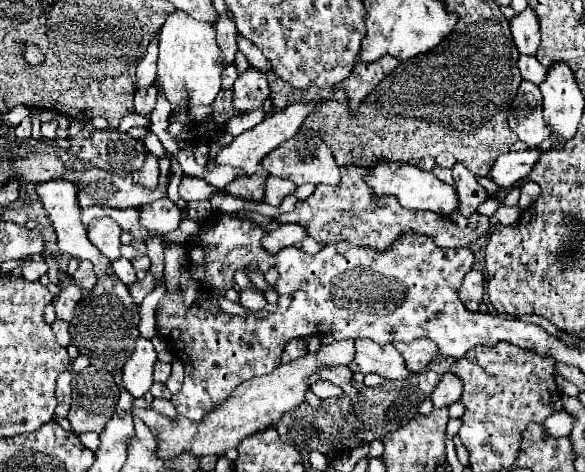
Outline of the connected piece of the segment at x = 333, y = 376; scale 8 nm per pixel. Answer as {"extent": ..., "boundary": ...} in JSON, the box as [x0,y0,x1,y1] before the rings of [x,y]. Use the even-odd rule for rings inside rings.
{"extent":[315,365,357,401],"boundary":[[[339,365],[339,367],[321,367],[315,371],[317,379],[329,379],[331,383],[339,385],[345,393],[349,393],[349,397],[355,401],[357,399],[357,389],[351,387],[351,379],[353,379],[353,373],[345,367],[345,365]]]}

